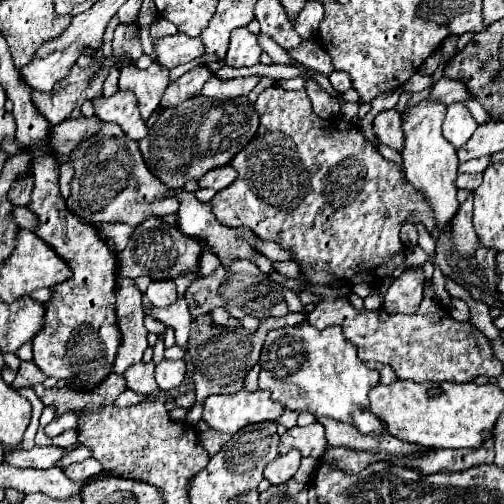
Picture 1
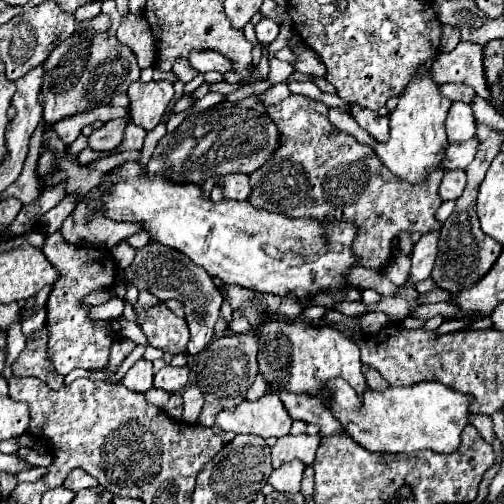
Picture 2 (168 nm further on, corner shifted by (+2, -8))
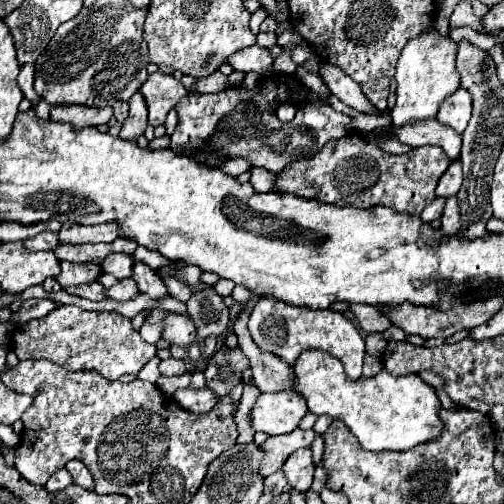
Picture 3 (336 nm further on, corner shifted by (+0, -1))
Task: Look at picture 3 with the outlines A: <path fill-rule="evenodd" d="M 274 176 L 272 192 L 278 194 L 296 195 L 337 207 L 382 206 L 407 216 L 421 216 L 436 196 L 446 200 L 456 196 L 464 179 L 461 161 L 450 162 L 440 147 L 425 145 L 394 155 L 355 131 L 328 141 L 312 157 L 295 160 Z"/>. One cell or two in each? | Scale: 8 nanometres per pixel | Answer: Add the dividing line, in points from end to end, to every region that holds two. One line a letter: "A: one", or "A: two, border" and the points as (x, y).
A: two, border (450, 162), (438, 178), (435, 187), (436, 195)

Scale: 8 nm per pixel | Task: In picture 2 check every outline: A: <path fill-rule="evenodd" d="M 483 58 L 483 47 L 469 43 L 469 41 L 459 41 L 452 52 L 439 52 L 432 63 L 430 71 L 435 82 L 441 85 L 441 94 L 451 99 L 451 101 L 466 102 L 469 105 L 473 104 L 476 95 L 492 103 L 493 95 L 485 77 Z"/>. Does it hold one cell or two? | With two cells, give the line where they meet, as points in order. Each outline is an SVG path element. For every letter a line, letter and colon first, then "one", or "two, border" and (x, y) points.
A: two, border (441, 85), (446, 82), (466, 83), (472, 87), (476, 94)

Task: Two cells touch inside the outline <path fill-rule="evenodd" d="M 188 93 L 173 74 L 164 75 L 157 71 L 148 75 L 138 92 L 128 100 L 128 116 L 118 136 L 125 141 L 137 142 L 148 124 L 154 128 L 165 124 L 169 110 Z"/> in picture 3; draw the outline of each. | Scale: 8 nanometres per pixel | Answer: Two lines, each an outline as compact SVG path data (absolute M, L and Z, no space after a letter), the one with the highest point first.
M157 71L148 75L146 81L140 85L138 93L141 93L147 105L148 124L155 128L165 124L169 110L189 92L173 74L164 75Z
M134 93L128 100L130 103L128 116L122 123L119 131L120 139L137 142L138 137L143 135L148 125L148 110L141 93Z

